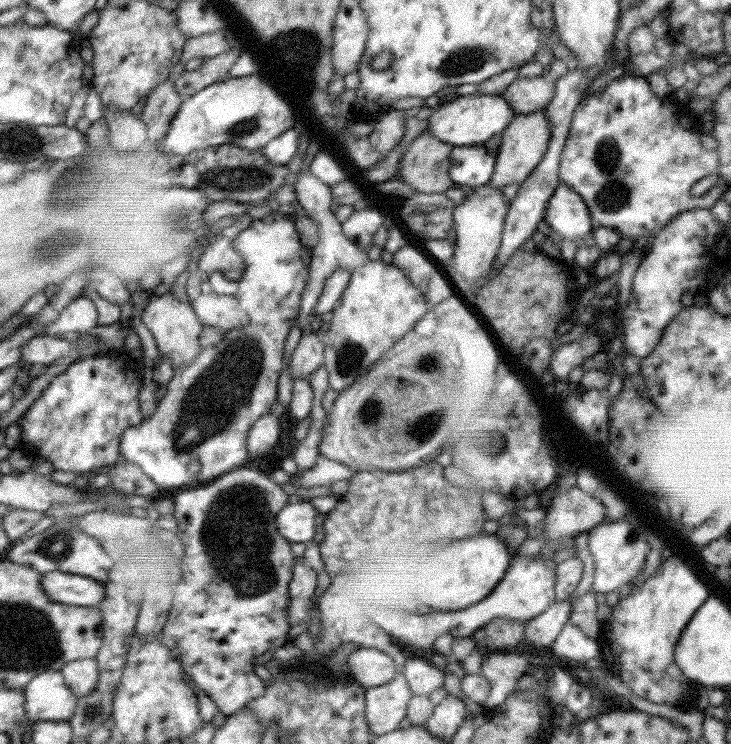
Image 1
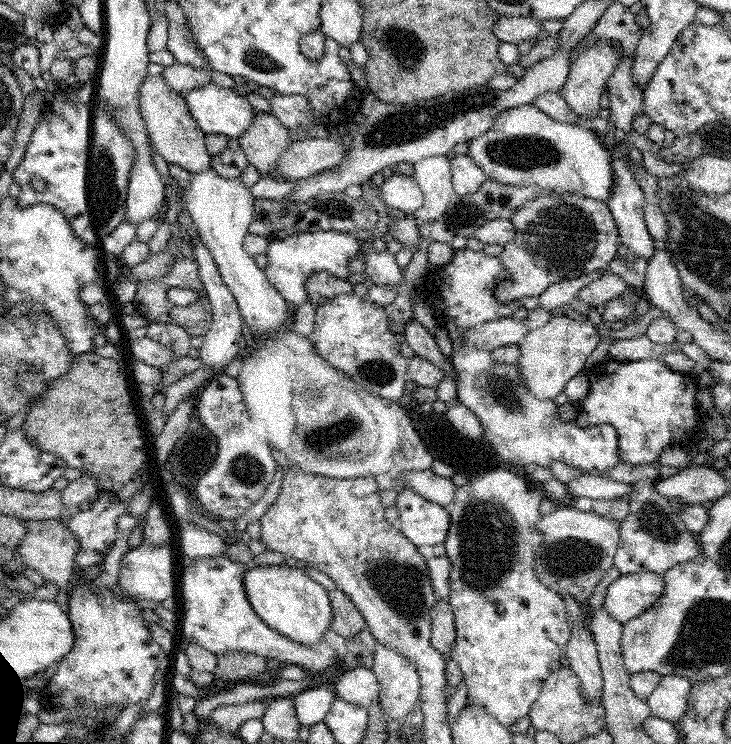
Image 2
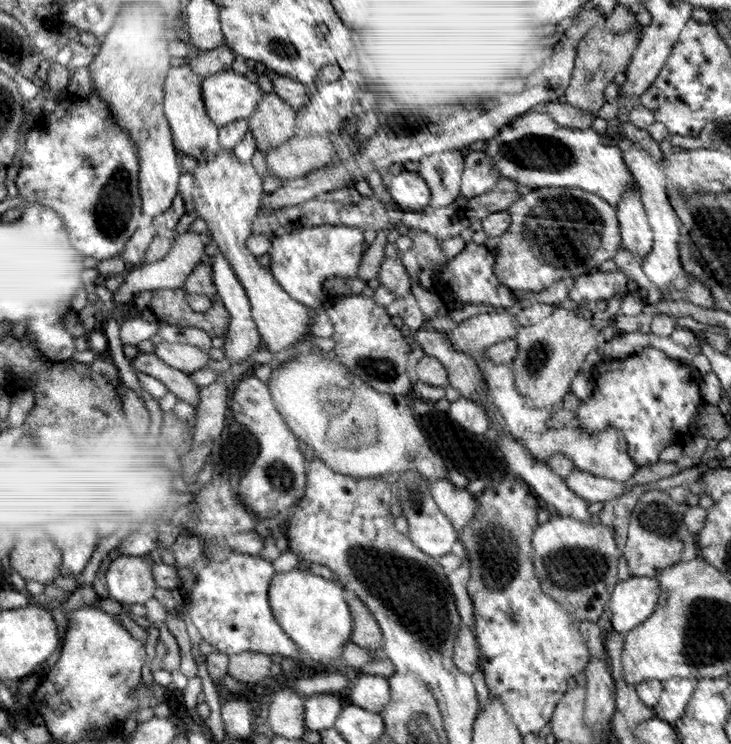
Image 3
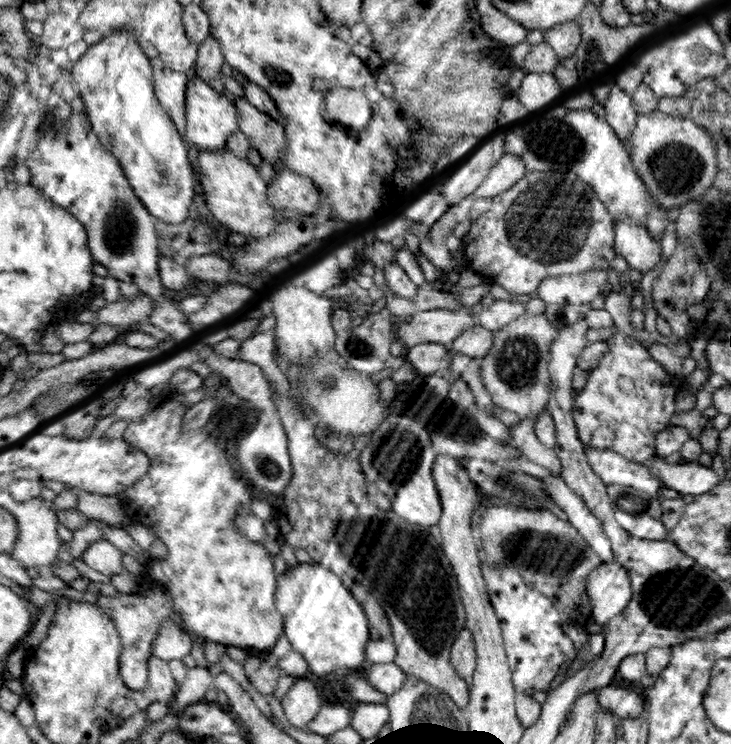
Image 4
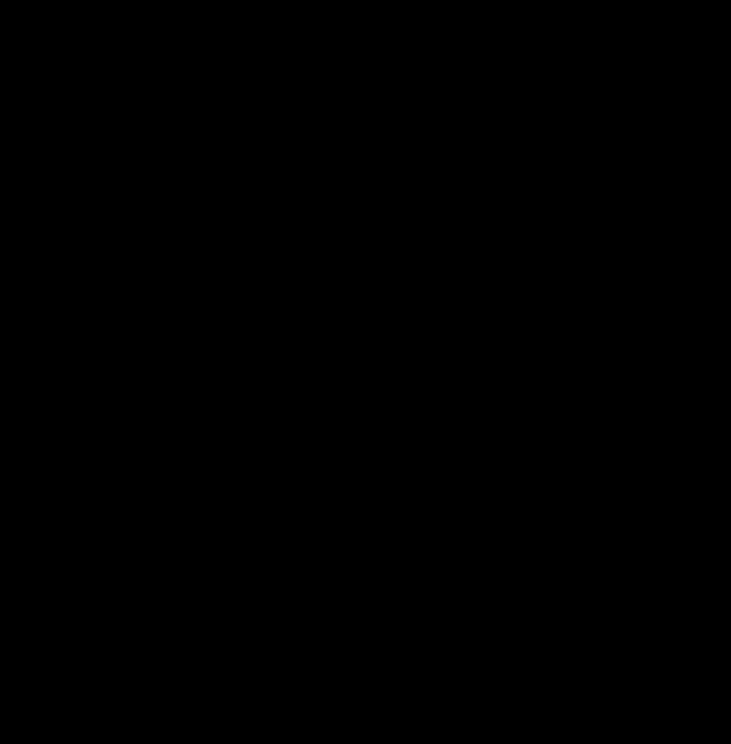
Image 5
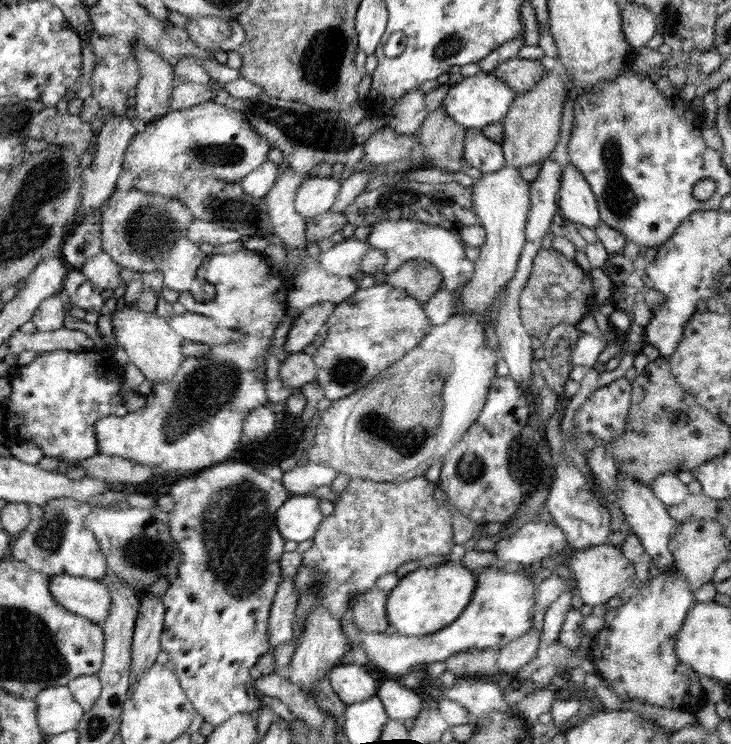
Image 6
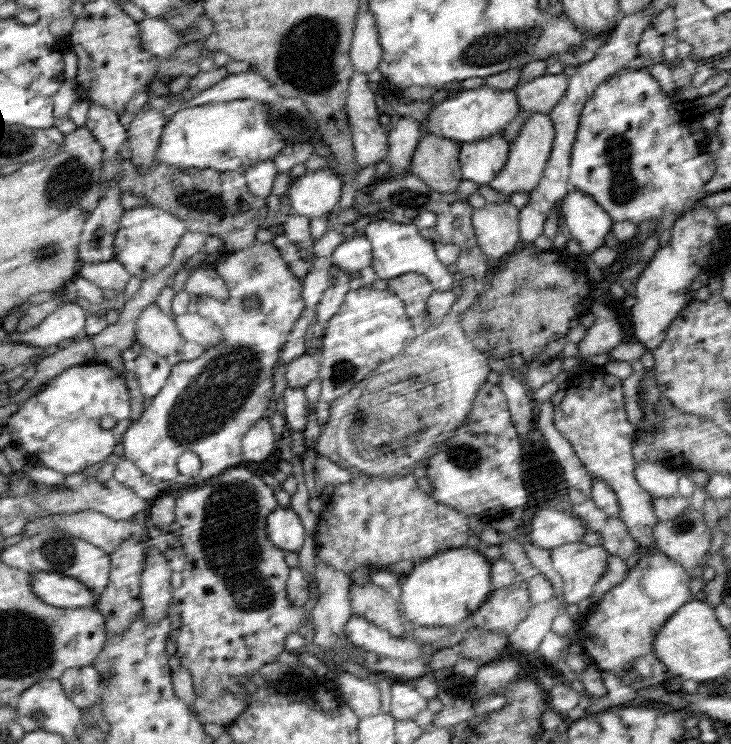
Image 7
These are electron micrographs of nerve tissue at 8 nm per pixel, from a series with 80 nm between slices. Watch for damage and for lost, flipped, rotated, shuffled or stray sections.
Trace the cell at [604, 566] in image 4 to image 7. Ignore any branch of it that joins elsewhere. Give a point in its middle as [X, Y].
[63, 591]

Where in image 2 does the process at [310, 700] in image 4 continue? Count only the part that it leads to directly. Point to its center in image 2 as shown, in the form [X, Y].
[279, 721]

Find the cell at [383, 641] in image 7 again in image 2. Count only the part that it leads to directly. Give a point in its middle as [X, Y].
[214, 615]

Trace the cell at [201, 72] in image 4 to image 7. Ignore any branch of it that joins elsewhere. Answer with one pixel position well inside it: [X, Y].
[540, 95]

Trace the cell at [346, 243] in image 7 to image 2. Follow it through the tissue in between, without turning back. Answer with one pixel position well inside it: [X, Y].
[380, 267]

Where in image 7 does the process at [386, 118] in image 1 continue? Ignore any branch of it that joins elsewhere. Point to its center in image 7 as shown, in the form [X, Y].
[403, 140]

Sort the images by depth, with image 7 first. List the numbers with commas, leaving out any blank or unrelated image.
7, 1, 6, 2, 3, 4

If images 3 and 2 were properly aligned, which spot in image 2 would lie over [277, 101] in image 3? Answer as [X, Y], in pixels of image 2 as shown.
[262, 114]

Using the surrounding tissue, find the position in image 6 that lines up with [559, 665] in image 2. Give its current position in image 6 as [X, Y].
[165, 665]

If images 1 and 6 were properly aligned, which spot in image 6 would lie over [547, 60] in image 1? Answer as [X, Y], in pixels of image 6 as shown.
[541, 47]

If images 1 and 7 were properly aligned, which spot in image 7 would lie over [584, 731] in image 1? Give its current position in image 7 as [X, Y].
[571, 733]

